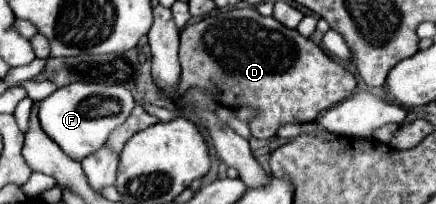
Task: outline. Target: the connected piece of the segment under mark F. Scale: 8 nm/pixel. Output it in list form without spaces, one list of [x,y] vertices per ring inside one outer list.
[[[74,82],[58,88],[40,104],[40,124],[72,160],[84,160],[92,152],[100,150],[108,134],[120,126],[134,108],[134,96],[128,88],[104,82]]]

